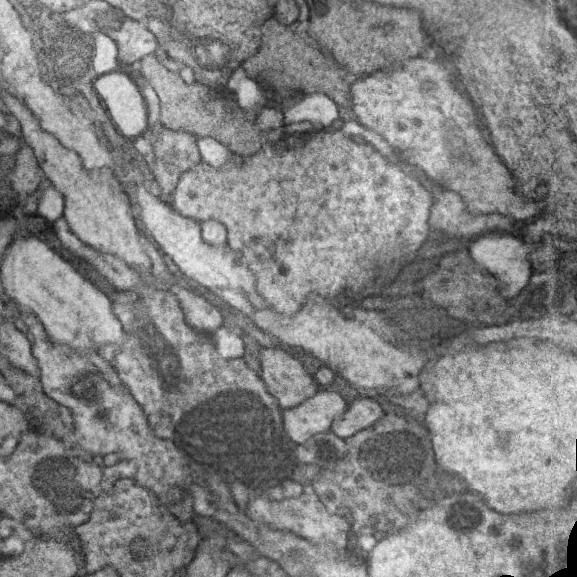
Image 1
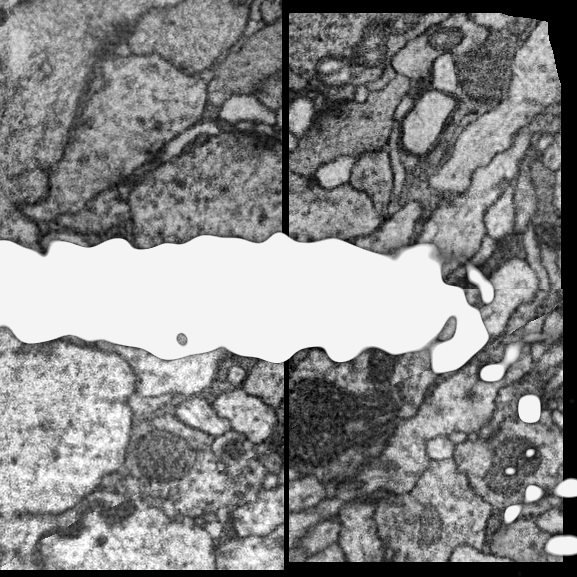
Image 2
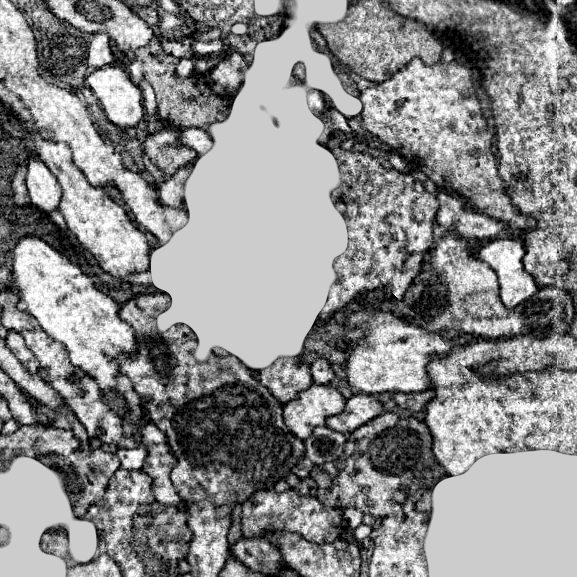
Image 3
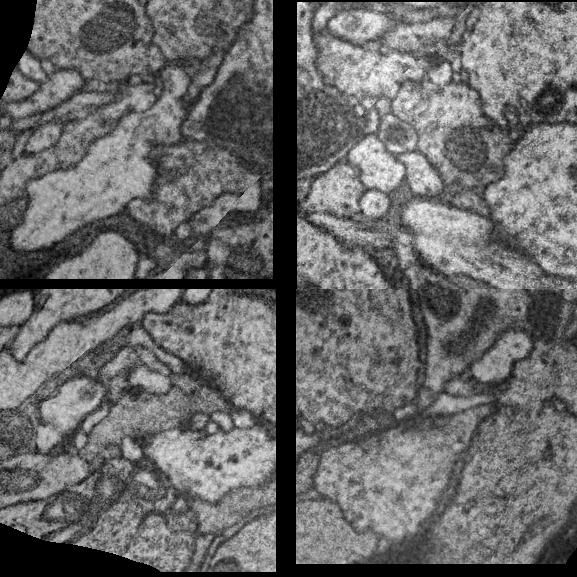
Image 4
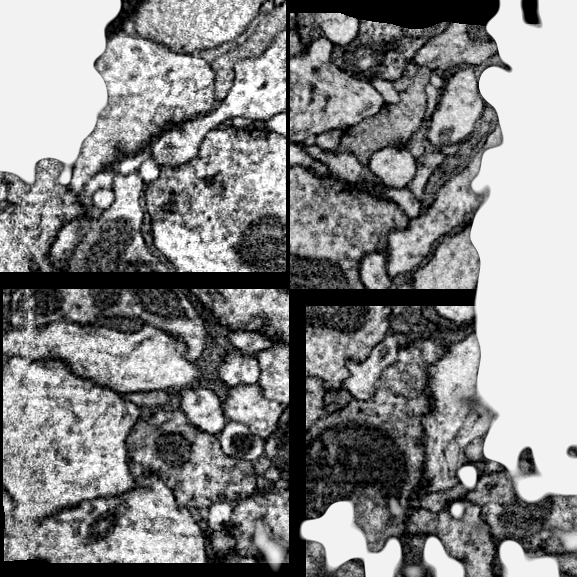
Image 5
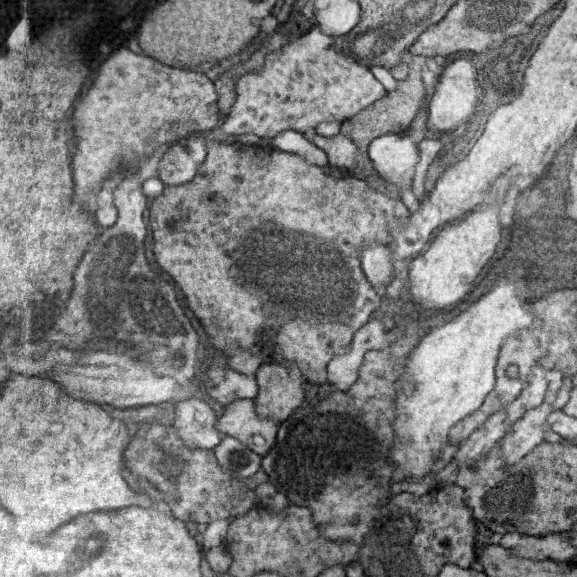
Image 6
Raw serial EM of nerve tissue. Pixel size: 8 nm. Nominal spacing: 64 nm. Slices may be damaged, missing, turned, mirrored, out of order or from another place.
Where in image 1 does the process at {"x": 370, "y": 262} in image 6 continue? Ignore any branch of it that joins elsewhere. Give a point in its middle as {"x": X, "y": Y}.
{"x": 213, "y": 232}

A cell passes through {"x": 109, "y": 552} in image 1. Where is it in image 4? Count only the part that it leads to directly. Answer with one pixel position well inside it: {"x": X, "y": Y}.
{"x": 193, "y": 15}

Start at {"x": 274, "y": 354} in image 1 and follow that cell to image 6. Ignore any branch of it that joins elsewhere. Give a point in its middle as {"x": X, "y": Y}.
{"x": 281, "y": 388}

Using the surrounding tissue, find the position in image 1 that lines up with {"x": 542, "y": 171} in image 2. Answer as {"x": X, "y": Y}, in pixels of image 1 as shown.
{"x": 8, "y": 153}

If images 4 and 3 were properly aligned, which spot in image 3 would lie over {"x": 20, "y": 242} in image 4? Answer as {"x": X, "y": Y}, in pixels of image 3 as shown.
{"x": 35, "y": 253}

